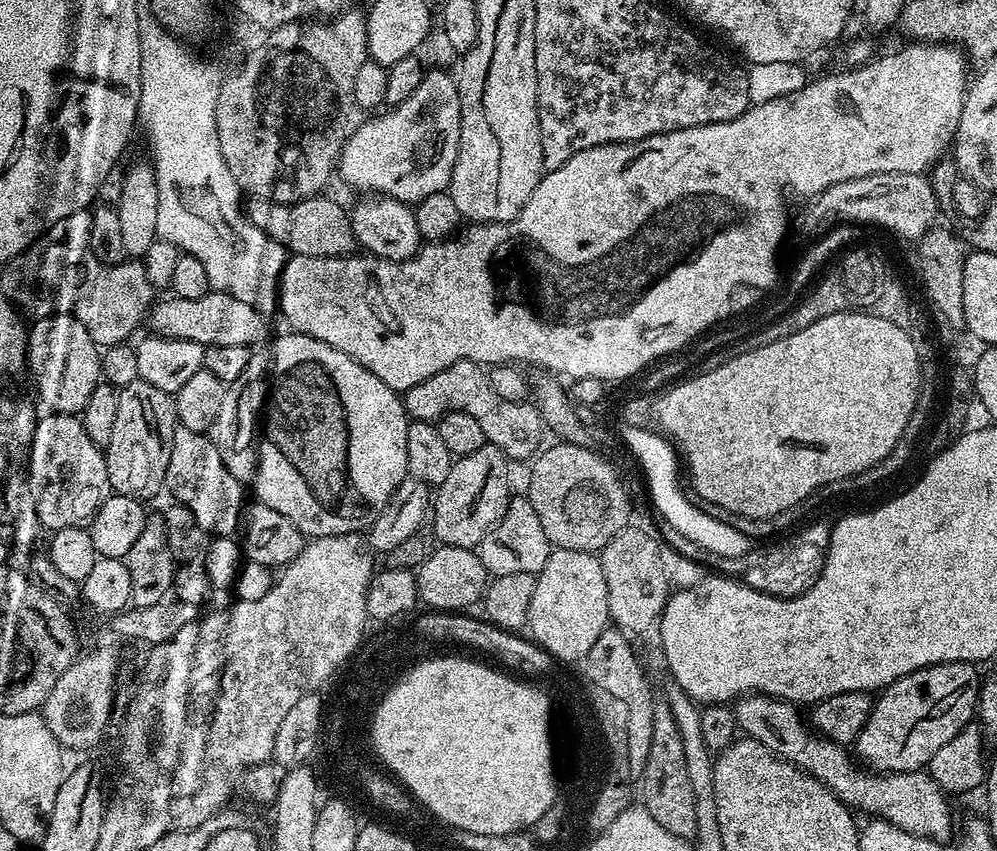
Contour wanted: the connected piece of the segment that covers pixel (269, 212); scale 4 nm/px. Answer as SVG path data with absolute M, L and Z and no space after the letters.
M317 194L295 201L294 206L282 206L280 202L268 198L254 198L246 206L248 220L257 229L265 233L271 240L295 255L308 257L347 257L357 251L356 236L353 234L351 219L346 208L342 208L336 201L326 198L327 195Z

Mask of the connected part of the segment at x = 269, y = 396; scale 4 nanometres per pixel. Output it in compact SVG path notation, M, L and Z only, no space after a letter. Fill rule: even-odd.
M291 334L292 336L280 336L276 341L273 339L267 346L253 351L250 362L242 374L233 384L227 385L222 410L218 414L214 425L214 443L226 466L236 475L241 482L252 480L252 488L256 491L255 499L261 504L278 510L294 526L304 533L305 537L317 536L346 536L353 531L356 520L364 516L367 508L380 510L390 500L392 492L408 476L408 463L406 462L406 430L410 423L410 417L404 410L401 397L388 388L372 372L351 360L346 354L342 354L336 348L323 344L312 336L303 334Z

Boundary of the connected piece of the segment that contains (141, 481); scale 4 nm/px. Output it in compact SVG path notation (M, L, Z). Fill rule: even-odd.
M141 379L130 382L119 393L118 418L114 418L114 434L110 434L106 449L108 486L121 496L145 498L166 484L170 450L178 427L176 402L169 393Z

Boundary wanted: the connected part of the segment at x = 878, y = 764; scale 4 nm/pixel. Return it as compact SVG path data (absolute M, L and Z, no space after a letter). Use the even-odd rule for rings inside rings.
M943 660L941 664L928 664L925 668L899 676L893 684L883 689L884 696L877 695L868 715L866 726L862 726L854 741L854 752L869 769L877 772L921 771L973 719L979 694L981 673L975 663L967 660Z

